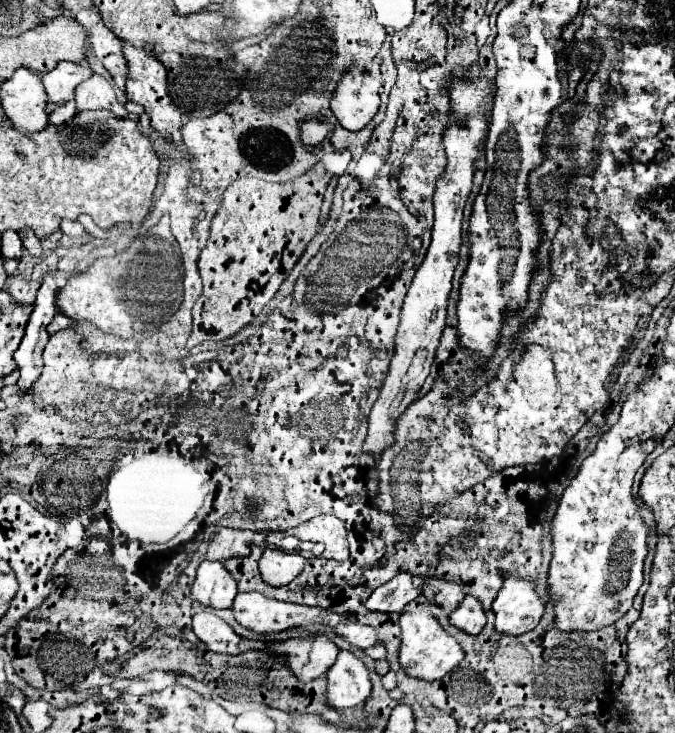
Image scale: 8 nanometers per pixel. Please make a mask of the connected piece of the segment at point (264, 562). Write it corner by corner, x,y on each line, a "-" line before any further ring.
264,549
258,569
260,577
270,587
284,587
288,585
302,569
306,559
298,553
284,553
278,549

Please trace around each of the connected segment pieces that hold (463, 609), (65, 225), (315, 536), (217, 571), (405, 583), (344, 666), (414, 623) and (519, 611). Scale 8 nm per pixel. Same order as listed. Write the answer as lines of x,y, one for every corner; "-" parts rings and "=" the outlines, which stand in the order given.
466,595
460,605
450,613
450,625
458,627
468,635
478,635
486,625
486,613
478,599
=
64,219
62,225
60,225
60,229
62,229
62,233
68,235
68,237
84,237
84,235
88,237
86,229
84,229
78,221
68,221
68,219
=
318,515
300,527
290,531
294,537
300,541
310,541
310,543
324,543
324,559
336,559
336,561
346,561
348,559
348,541
346,541
346,527
344,523
334,517
334,515
=
202,561
192,587
192,597
214,609
232,607
236,597
236,583
220,561
=
398,573
392,581
380,585
366,601
368,611
402,613
402,609
420,595
420,589
412,585
410,573
=
340,651
336,663
326,673
326,705
348,709
362,703
372,689
368,669
350,651
=
426,611
420,613
402,613
400,615
400,665
402,669
414,677
414,679
422,679
422,681
438,681
442,679
446,673
450,673
462,659
464,659
464,651
458,645
458,641
454,637
450,637
440,623
428,615
=
518,577
506,579
506,585
500,589
498,597
492,603
492,611
496,615
494,629
498,633
518,637
538,625
546,605
536,595
534,587
536,583
532,581

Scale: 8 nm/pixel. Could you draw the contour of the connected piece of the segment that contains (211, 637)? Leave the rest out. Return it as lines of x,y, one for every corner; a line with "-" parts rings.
196,613
192,617
192,629
210,651
222,655
240,655
244,651
254,651
260,647
260,641
246,641
238,637
232,627
214,613

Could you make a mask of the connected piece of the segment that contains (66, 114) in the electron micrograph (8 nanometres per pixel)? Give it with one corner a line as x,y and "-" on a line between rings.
72,99
72,101
56,107
56,109
48,115
48,123
52,123
52,125
62,125
62,123
70,121
74,115
76,115
76,105
74,105
74,99

